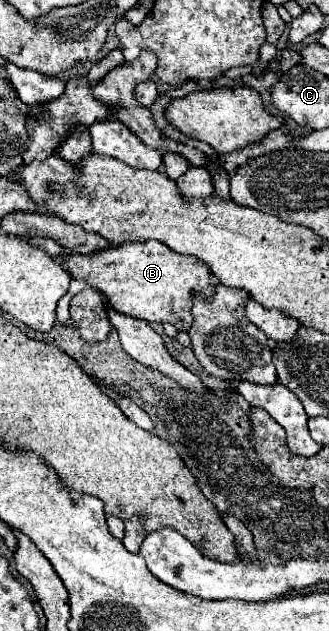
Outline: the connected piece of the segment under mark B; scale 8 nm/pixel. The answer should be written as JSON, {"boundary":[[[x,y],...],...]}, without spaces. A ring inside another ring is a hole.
{"boundary":[[[157,240],[143,244],[127,242],[123,246],[87,256],[67,254],[59,260],[75,280],[83,280],[105,294],[117,312],[147,322],[169,322],[183,332],[187,332],[193,322],[191,308],[195,294],[209,298],[215,292],[215,280],[211,270],[207,270],[207,264],[193,256],[179,256]]]}

